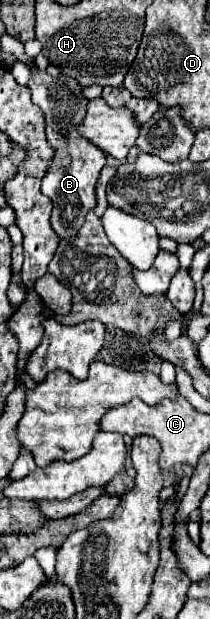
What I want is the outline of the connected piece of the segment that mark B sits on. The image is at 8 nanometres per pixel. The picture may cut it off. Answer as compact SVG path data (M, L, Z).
M34 69L28 87L32 91L32 101L46 115L46 141L56 151L50 161L50 169L42 179L42 193L48 195L54 203L52 225L58 237L74 237L80 231L86 213L96 207L94 187L102 167L106 165L106 153L94 143L90 143L86 137L82 137L78 131L78 125L86 117L88 99L84 97L82 87L76 79L66 75L54 77L46 71Z

